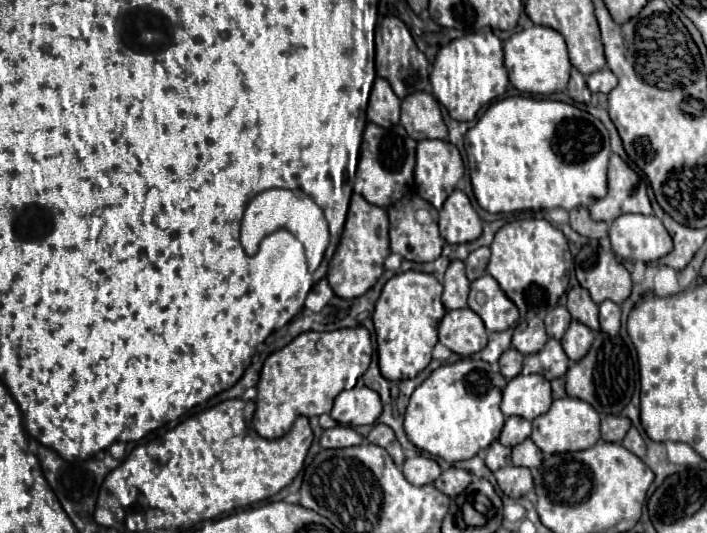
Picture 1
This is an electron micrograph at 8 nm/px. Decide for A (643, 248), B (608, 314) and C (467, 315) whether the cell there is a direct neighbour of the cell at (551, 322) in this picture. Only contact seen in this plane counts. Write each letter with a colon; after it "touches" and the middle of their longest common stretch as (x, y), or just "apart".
A: apart
B: apart
C: apart

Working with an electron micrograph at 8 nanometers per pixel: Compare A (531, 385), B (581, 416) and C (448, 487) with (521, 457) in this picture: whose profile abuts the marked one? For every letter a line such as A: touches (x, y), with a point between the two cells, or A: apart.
A: apart
B: touches (536, 445)
C: apart

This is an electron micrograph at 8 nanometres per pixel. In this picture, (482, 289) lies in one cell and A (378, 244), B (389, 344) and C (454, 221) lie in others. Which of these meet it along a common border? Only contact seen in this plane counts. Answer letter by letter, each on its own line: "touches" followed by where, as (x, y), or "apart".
A: apart
B: apart
C: apart

